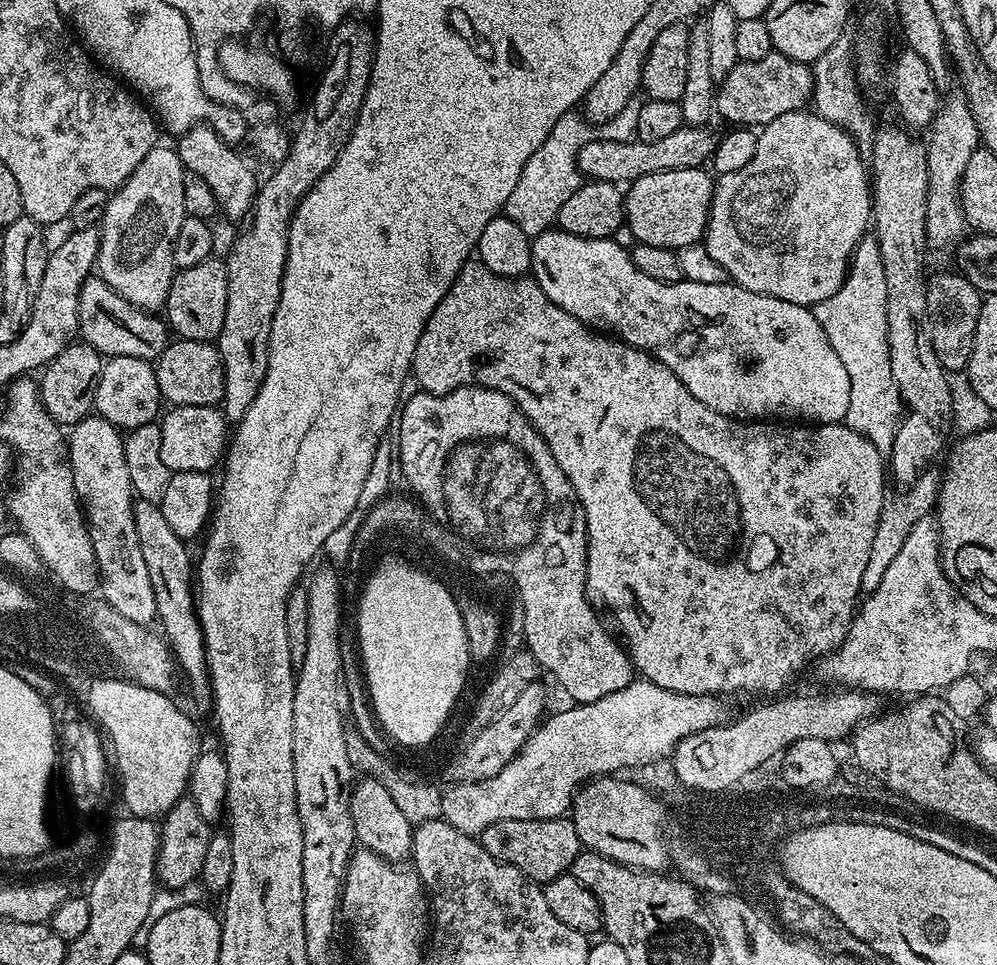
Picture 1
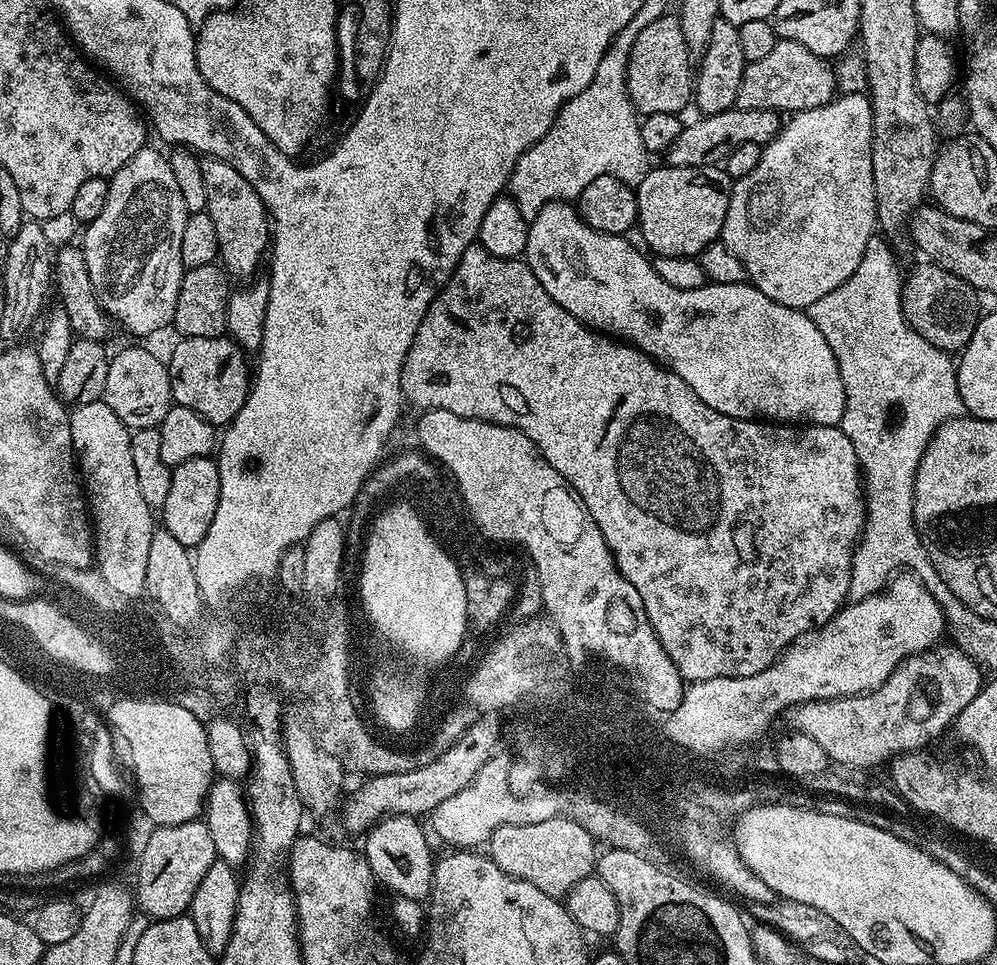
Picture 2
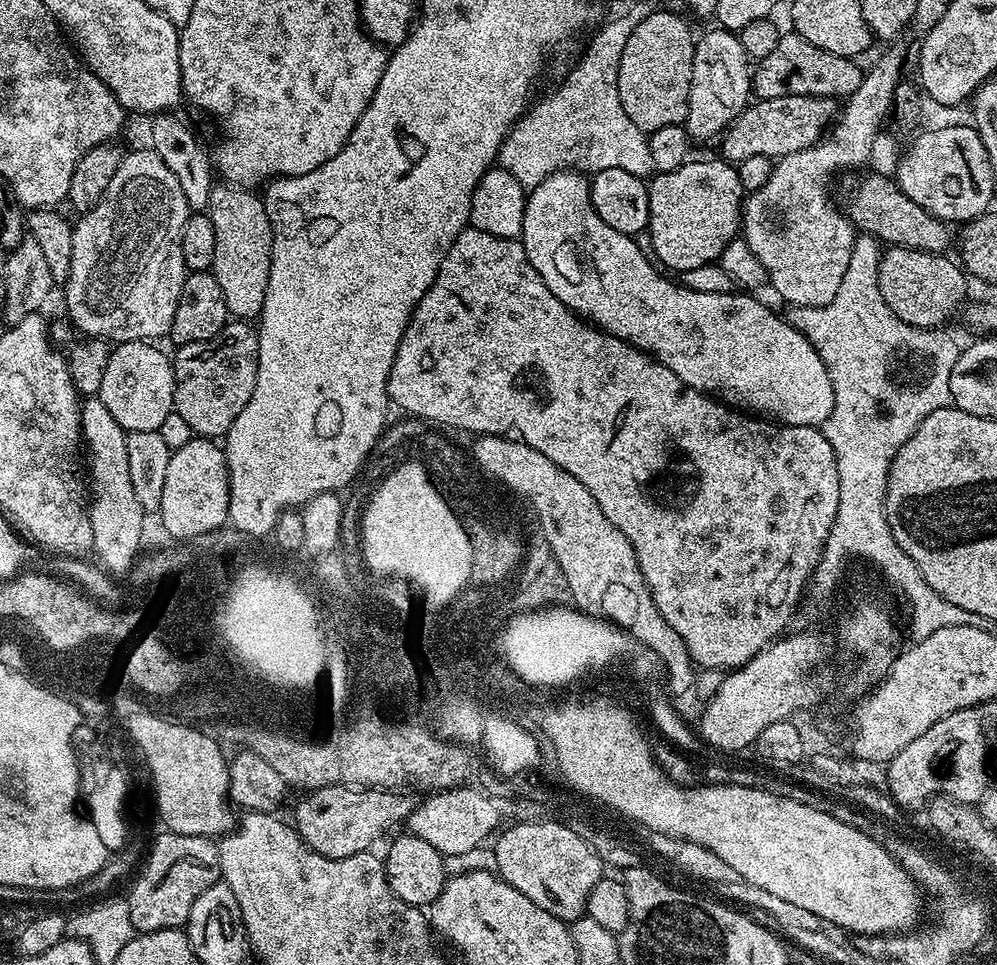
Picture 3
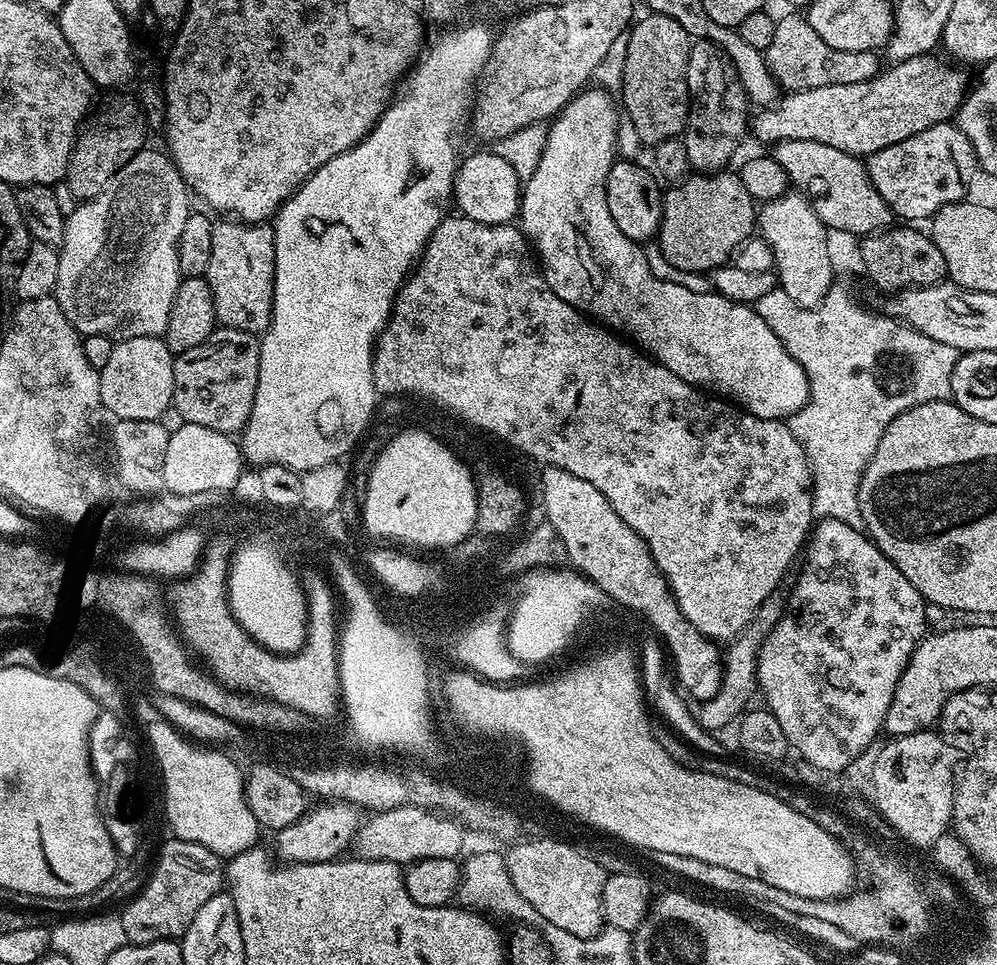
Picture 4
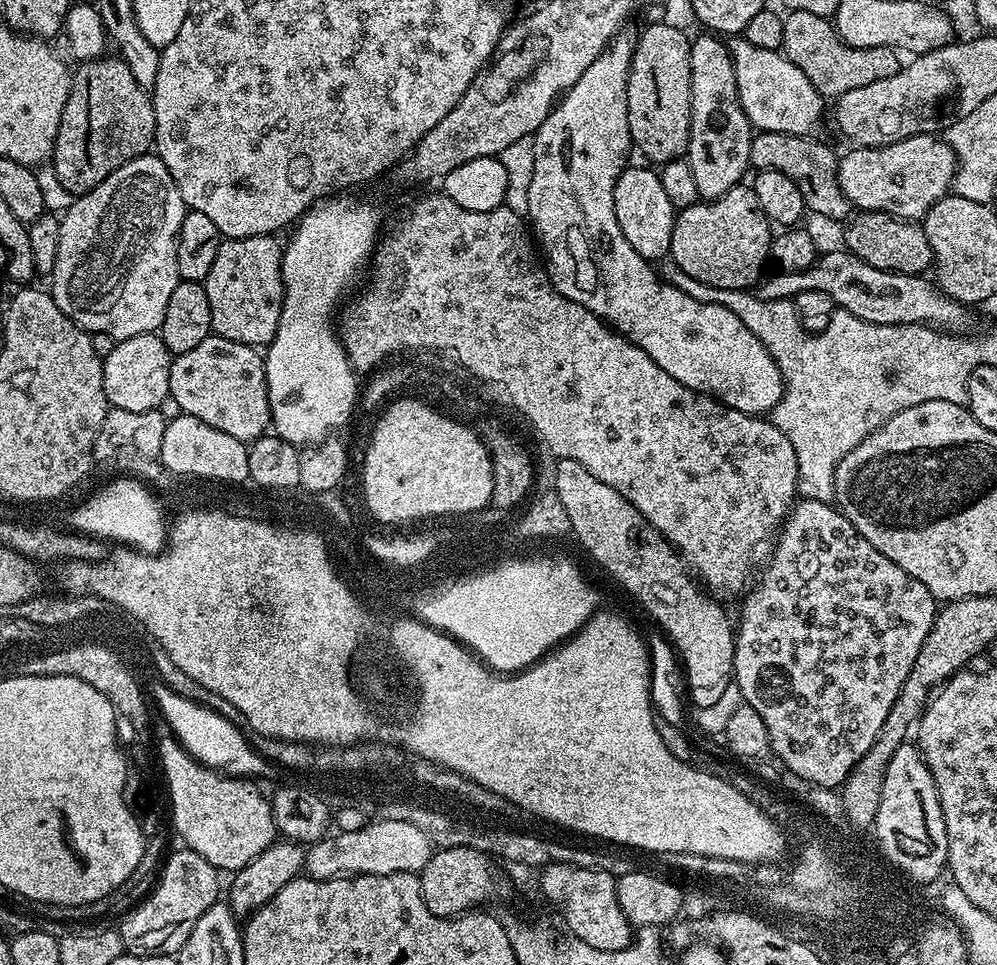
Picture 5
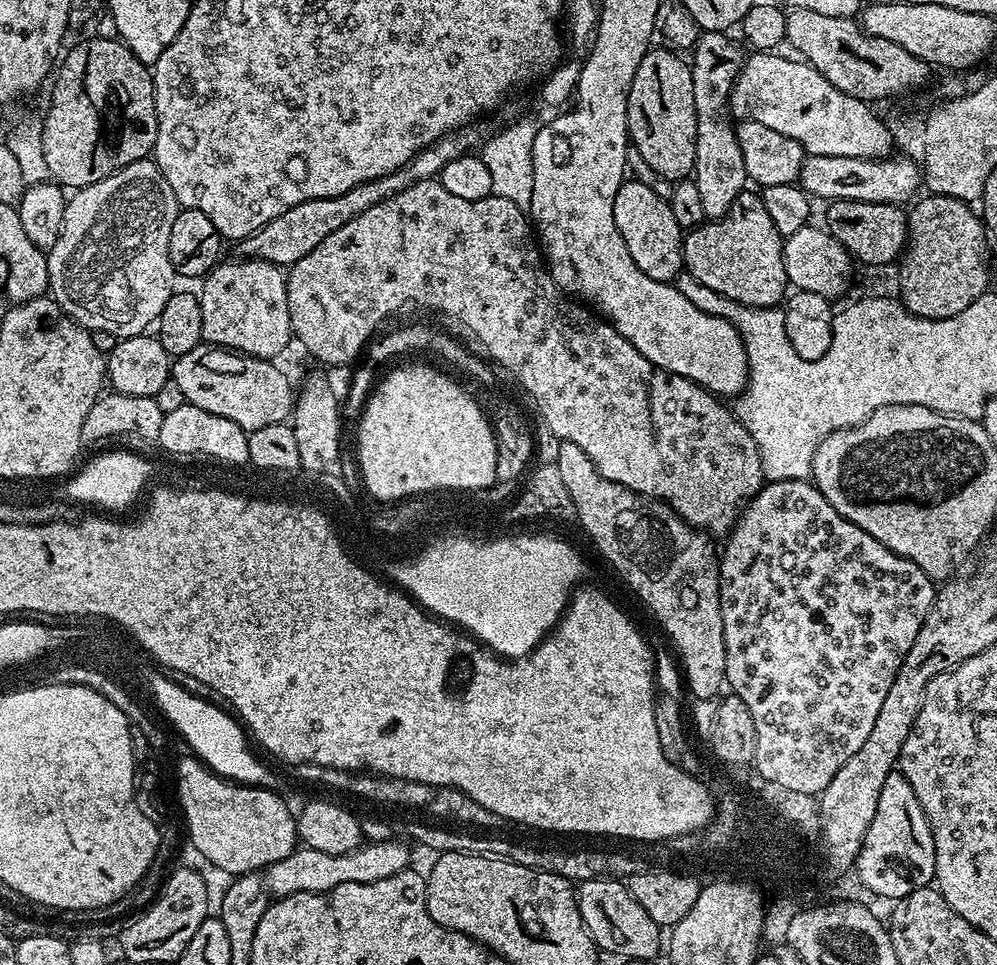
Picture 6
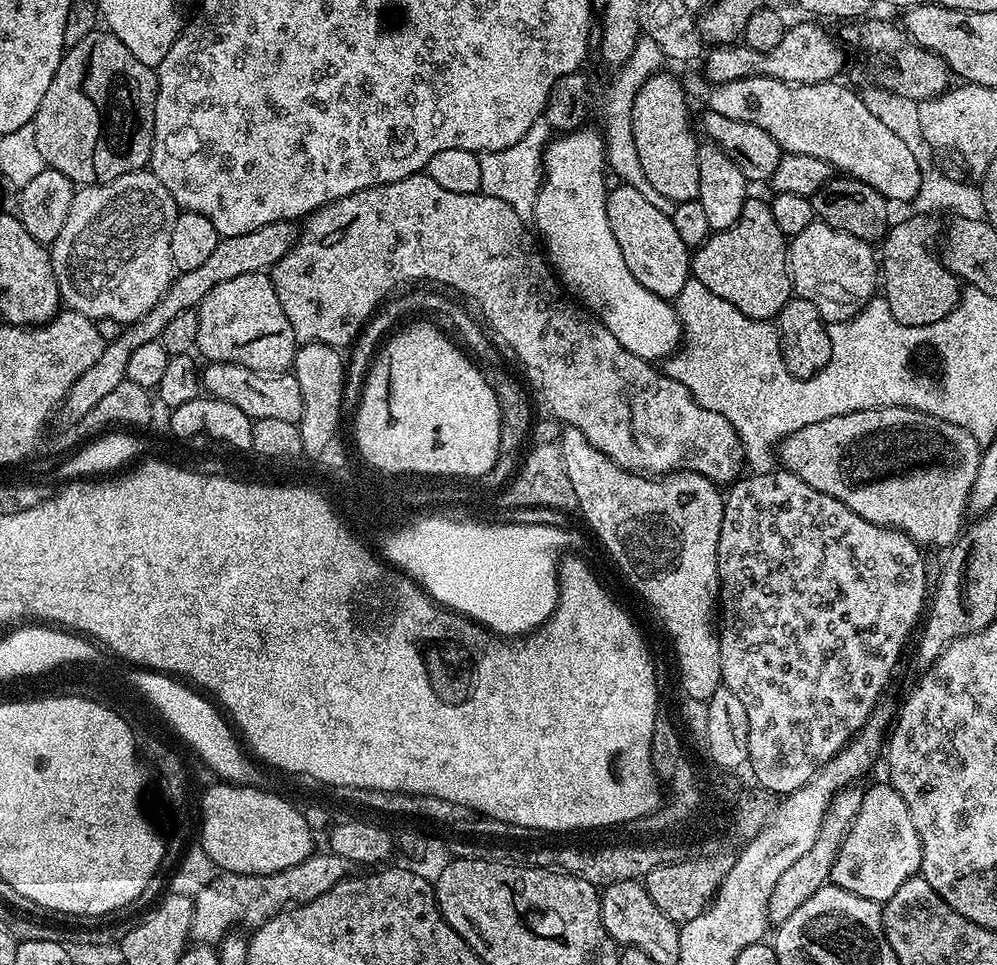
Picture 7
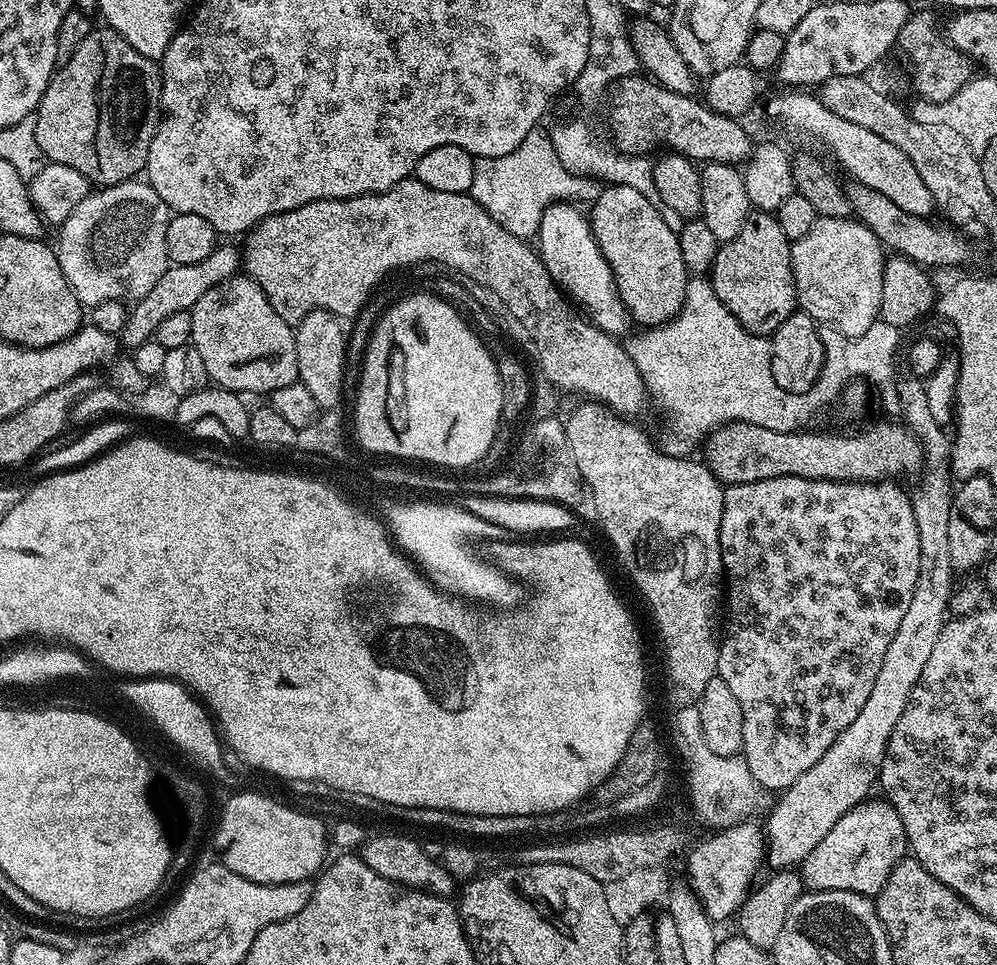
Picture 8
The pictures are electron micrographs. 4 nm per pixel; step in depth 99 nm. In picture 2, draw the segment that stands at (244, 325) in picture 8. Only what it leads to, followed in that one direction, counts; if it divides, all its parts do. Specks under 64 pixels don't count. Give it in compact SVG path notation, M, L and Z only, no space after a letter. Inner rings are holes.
M205 156L200 161L202 166L202 182L206 186L206 211L209 218L214 221L214 231L218 233L218 246L220 247L219 263L229 277L240 279L240 282L255 277L260 263L265 263L266 253L270 248L270 217L264 207L262 198L226 162L213 156Z

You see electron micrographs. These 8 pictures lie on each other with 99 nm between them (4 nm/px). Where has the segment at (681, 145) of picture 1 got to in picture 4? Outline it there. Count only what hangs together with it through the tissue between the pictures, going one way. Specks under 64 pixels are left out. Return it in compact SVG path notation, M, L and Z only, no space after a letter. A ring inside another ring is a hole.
M936 54L915 56L895 63L889 72L888 69L881 71L880 75L866 82L854 82L850 86L814 86L803 88L800 92L788 92L781 95L775 104L757 111L760 113L751 117L751 135L756 135L765 146L787 140L822 142L826 146L834 146L834 150L867 158L873 152L886 150L886 146L894 146L922 130L930 130L930 126L951 121L959 112L970 83L959 72L959 67L953 66L947 59L944 60L939 60Z

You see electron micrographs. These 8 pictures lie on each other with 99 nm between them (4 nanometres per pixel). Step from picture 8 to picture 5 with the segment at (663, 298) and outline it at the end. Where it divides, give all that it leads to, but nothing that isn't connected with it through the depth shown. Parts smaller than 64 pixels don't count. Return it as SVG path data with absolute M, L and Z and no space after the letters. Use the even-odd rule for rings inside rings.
M625 167L624 173L614 182L614 218L626 234L626 242L642 254L649 262L660 262L670 253L670 238L674 230L676 212L670 198L666 198L666 189L660 181L659 171L648 168ZM652 170L652 172L651 172Z

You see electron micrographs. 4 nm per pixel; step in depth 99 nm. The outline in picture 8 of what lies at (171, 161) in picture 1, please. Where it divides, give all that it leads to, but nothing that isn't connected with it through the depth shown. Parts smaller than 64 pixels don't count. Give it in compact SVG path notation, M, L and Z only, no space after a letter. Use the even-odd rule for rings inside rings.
M133 178L121 184L100 186L95 190L89 191L88 196L82 198L82 202L78 202L78 206L74 206L74 210L64 219L64 223L59 225L60 241L55 241L54 244L56 257L62 266L62 274L66 274L66 282L70 282L70 290L74 290L74 294L79 298L81 305L95 306L111 300L135 302L141 300L146 294L150 294L150 290L154 287L154 282L158 282L158 278L162 278L162 274L166 274L166 270L170 266L168 251L166 250L166 226L169 219L170 209L166 206L166 202L162 202L162 198L158 198L156 191L143 179Z

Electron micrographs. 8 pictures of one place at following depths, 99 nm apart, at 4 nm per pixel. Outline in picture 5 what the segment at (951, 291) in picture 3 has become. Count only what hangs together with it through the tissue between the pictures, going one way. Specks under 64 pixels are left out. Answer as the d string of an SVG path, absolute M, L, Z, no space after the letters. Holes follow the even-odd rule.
M861 211L856 215L847 221L843 247L862 258L862 262L870 262L870 266L878 266L878 270L901 272L907 276L919 276L933 267L930 242L919 223L899 220L885 212Z

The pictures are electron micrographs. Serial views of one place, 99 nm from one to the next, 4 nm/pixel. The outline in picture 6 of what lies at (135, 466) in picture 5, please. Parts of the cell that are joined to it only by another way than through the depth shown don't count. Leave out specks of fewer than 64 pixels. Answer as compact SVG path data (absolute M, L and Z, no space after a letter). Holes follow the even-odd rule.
M109 391L87 405L82 422L81 445L85 449L128 449L143 454L151 453L159 445L158 433L162 431L165 412L158 410L155 396L134 398L134 394Z

